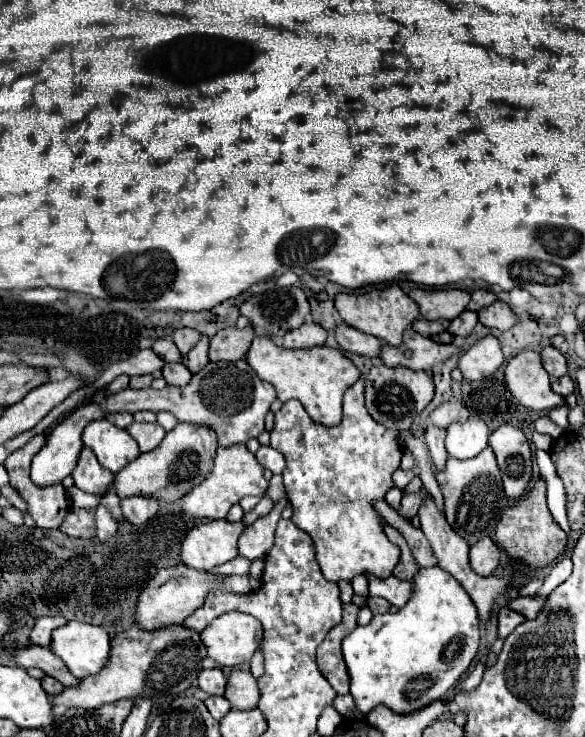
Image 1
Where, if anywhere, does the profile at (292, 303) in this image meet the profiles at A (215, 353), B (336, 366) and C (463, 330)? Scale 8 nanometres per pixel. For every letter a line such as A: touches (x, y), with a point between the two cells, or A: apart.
A: touches (254, 328)
B: touches (266, 335)
C: apart

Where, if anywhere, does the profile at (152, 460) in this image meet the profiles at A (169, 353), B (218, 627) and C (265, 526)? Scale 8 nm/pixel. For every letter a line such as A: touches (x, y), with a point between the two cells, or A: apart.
A: apart
B: apart
C: apart

